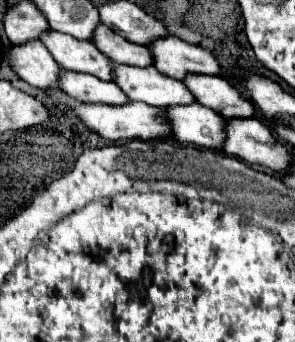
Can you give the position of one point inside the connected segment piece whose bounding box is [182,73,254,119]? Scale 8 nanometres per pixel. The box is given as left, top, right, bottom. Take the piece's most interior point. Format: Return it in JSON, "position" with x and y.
{"position":[212,91]}

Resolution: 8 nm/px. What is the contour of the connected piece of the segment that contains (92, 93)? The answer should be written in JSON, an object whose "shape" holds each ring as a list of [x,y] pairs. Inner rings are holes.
{"shape":[[[62,71],[58,75],[58,87],[70,97],[82,103],[106,103],[106,105],[122,105],[128,97],[120,91],[120,87],[112,81],[102,81],[86,73]]]}

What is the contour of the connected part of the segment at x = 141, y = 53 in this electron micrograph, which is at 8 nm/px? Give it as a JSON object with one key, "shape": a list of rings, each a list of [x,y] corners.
{"shape":[[[106,25],[96,27],[96,35],[92,35],[90,41],[112,63],[126,63],[126,65],[136,65],[136,67],[148,67],[148,65],[152,65],[152,57],[150,57],[150,53],[148,53],[146,47],[126,41],[124,37],[116,35]]]}

